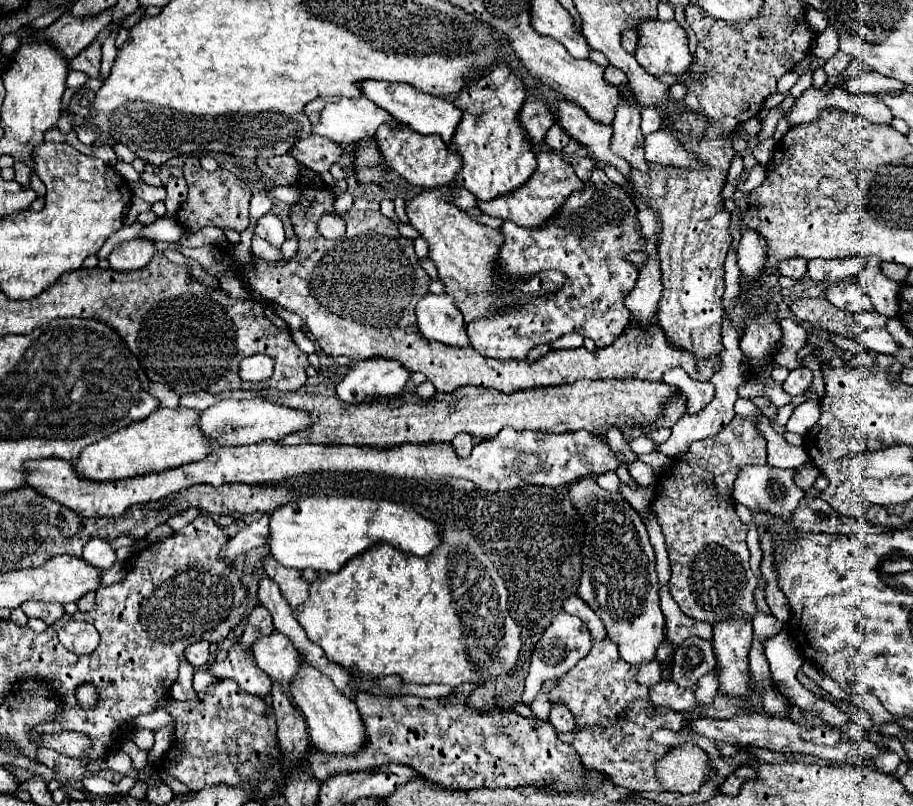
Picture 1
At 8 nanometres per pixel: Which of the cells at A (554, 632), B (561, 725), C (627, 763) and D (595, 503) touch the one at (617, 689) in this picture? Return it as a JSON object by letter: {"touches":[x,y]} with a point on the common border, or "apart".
{"A":{"touches":[577,662]},"B":{"touches":[568,708]},"C":{"touches":[616,715]},"D":{"touches":[619,654]}}

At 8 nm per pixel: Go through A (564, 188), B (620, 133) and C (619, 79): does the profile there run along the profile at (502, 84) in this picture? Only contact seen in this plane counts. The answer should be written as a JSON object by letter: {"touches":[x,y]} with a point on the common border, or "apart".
{"A":{"touches":[514,189]},"B":"apart","C":"apart"}

